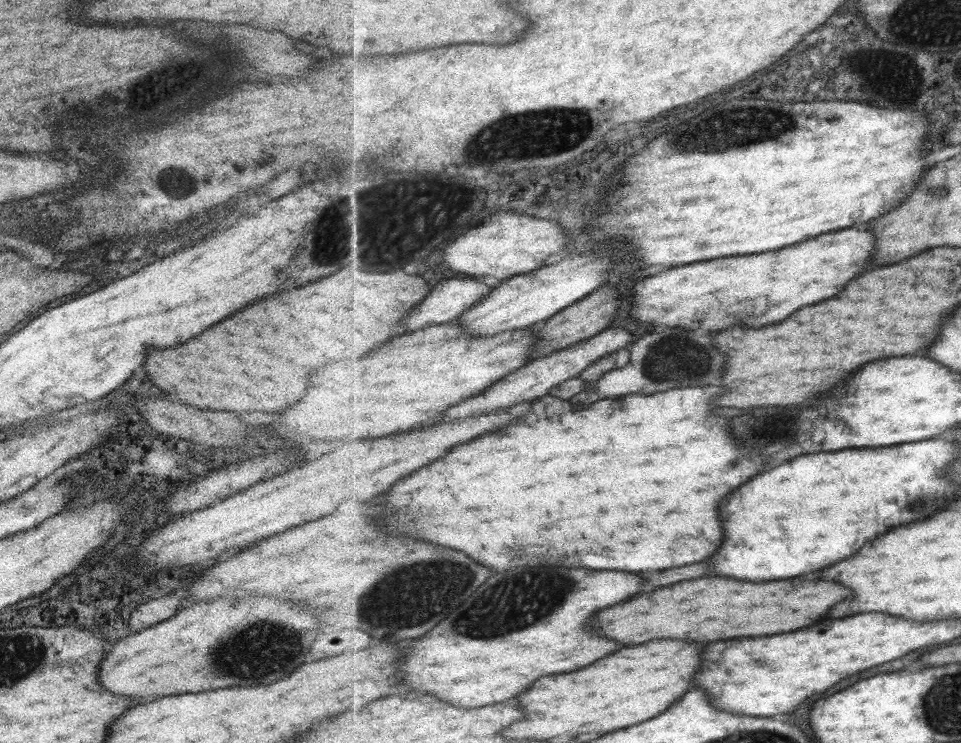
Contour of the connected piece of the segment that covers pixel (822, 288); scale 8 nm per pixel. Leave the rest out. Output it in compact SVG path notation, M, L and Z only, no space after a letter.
M849 228L781 251L673 267L669 272L665 270L663 274L639 282L637 310L633 290L633 316L657 326L703 328L709 332L735 326L763 328L763 324L783 322L803 306L825 302L843 292L849 280L871 266L873 250L875 234Z

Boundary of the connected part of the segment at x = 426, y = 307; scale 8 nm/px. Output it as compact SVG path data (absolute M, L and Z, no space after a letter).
M467 275L465 278L451 278L445 280L438 280L437 284L433 287L429 296L417 304L412 310L412 314L409 317L403 318L403 324L399 334L405 334L409 331L418 331L428 327L429 325L438 325L445 323L453 323L457 318L461 317L465 310L475 306L477 302L481 303L481 300L491 292L493 288L479 282L477 278Z

